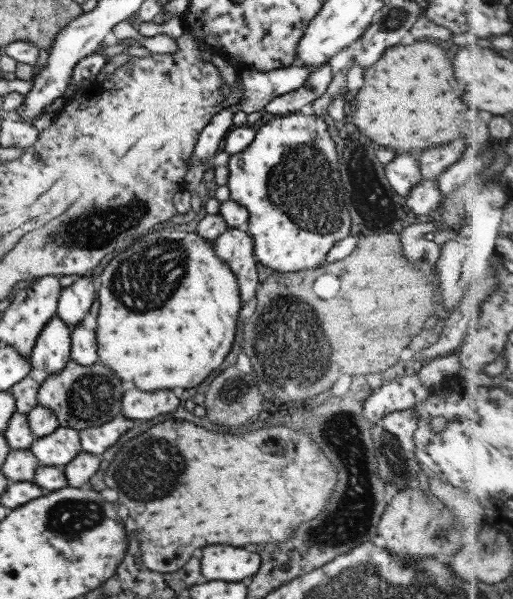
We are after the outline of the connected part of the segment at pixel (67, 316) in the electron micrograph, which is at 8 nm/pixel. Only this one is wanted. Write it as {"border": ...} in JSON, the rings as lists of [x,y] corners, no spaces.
{"border":[[[91,272],[80,275],[71,285],[61,288],[56,306],[56,317],[68,327],[78,325],[87,315],[94,295],[93,275]]]}

